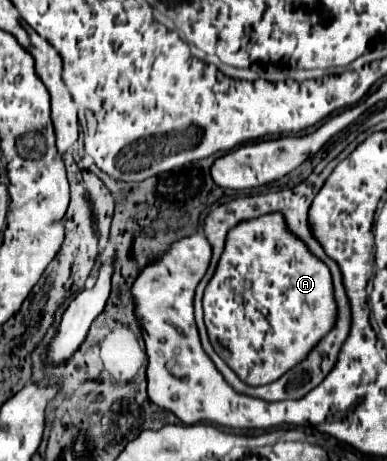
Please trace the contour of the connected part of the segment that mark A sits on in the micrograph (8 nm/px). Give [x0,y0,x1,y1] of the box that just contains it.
[204,212,338,386]

